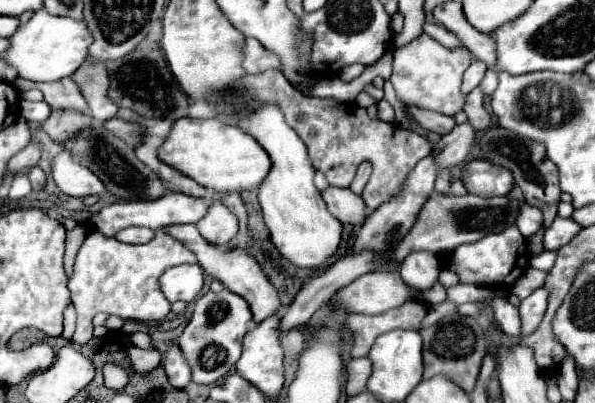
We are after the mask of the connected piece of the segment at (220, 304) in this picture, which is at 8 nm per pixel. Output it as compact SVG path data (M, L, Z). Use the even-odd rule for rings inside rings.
M226 288L218 294L206 292L204 296L200 296L196 300L194 314L192 314L188 326L184 328L182 336L178 338L178 344L194 372L194 382L214 384L216 380L220 380L234 368L234 364L238 362L238 358L242 354L242 338L246 336L248 328L252 326L250 322L252 322L252 312L250 312L246 300L242 300L242 296L238 296Z

